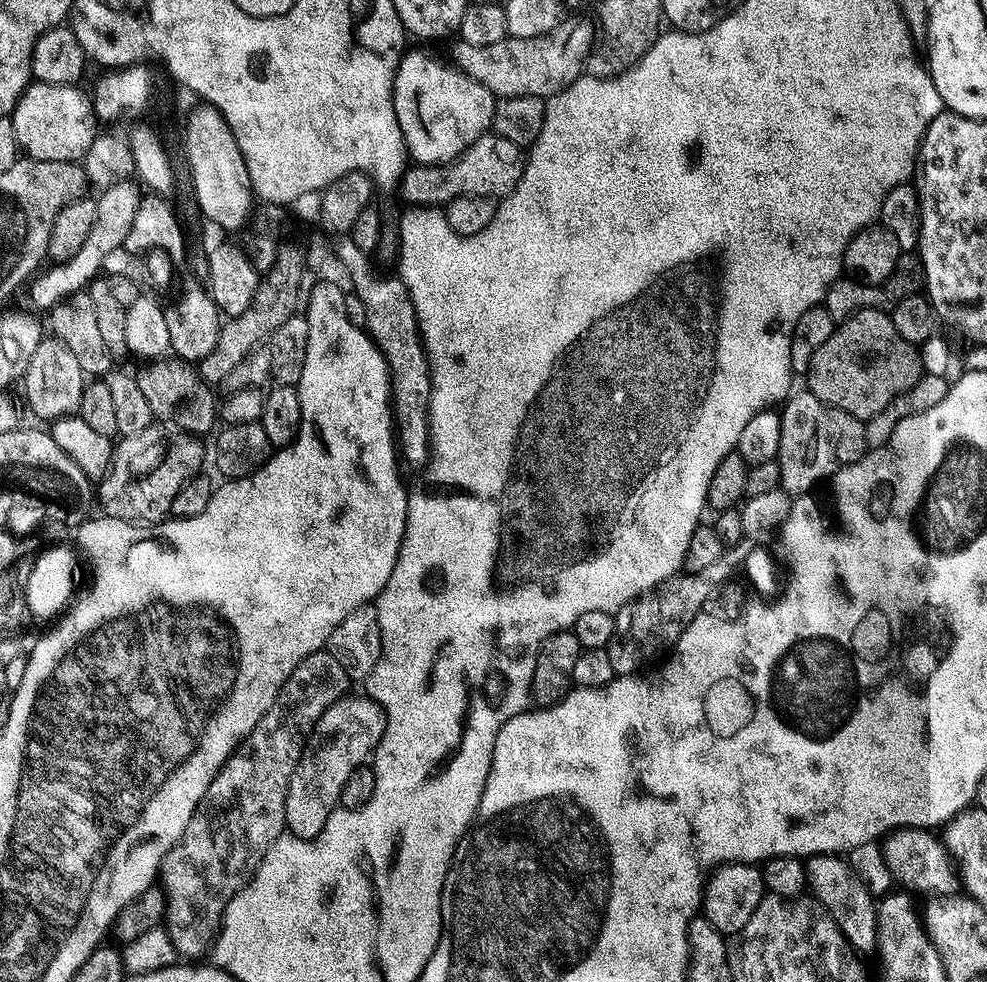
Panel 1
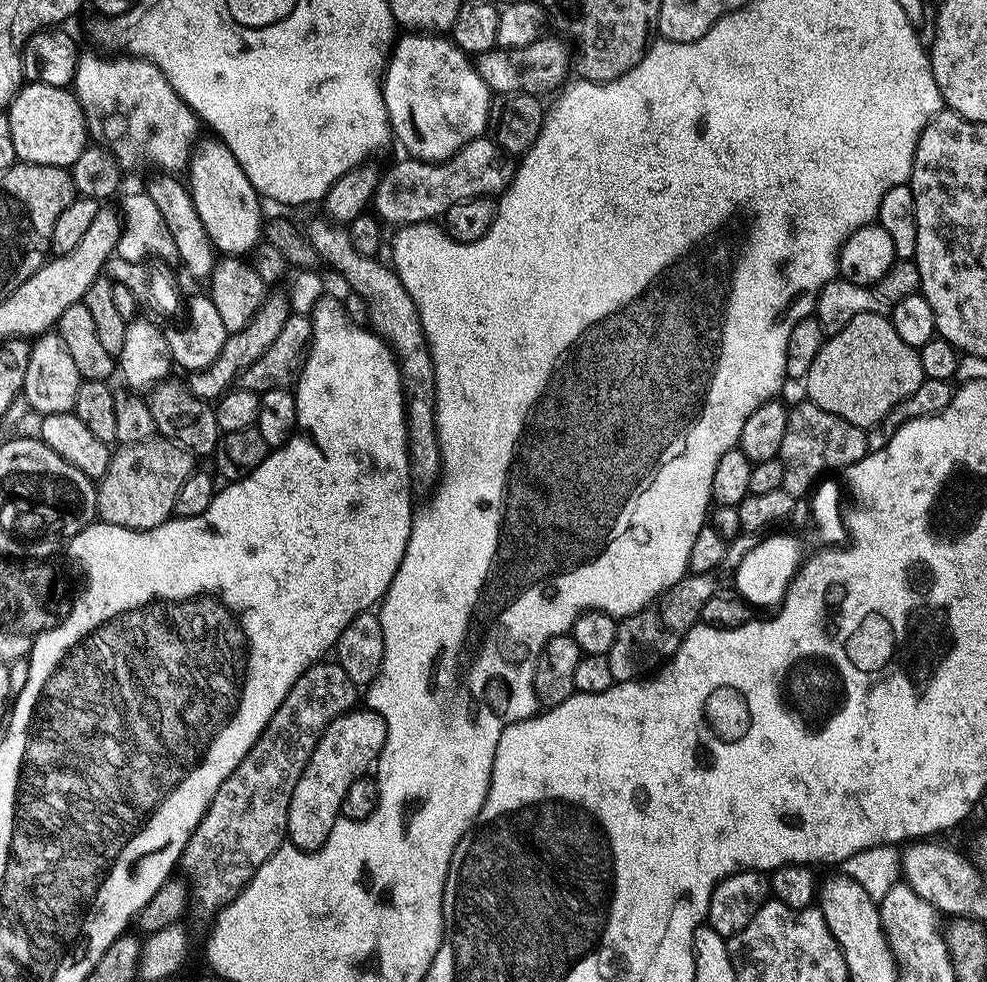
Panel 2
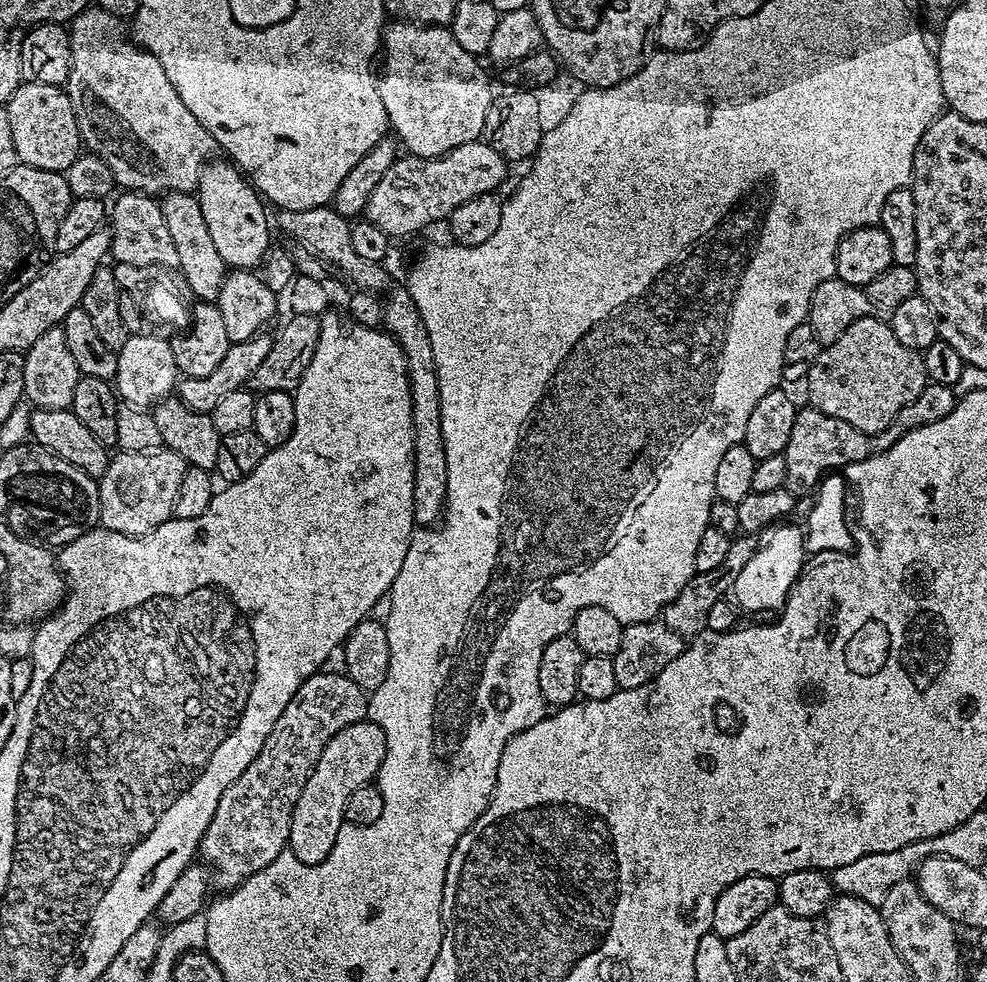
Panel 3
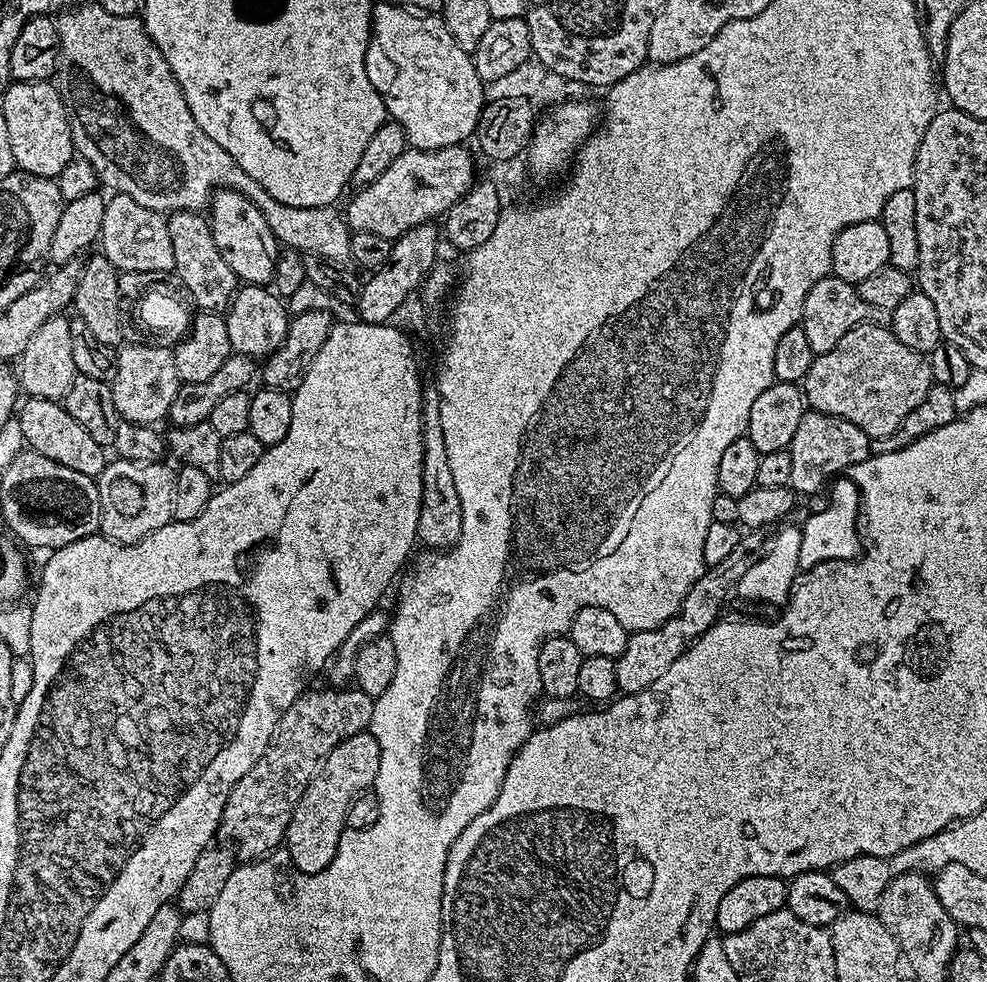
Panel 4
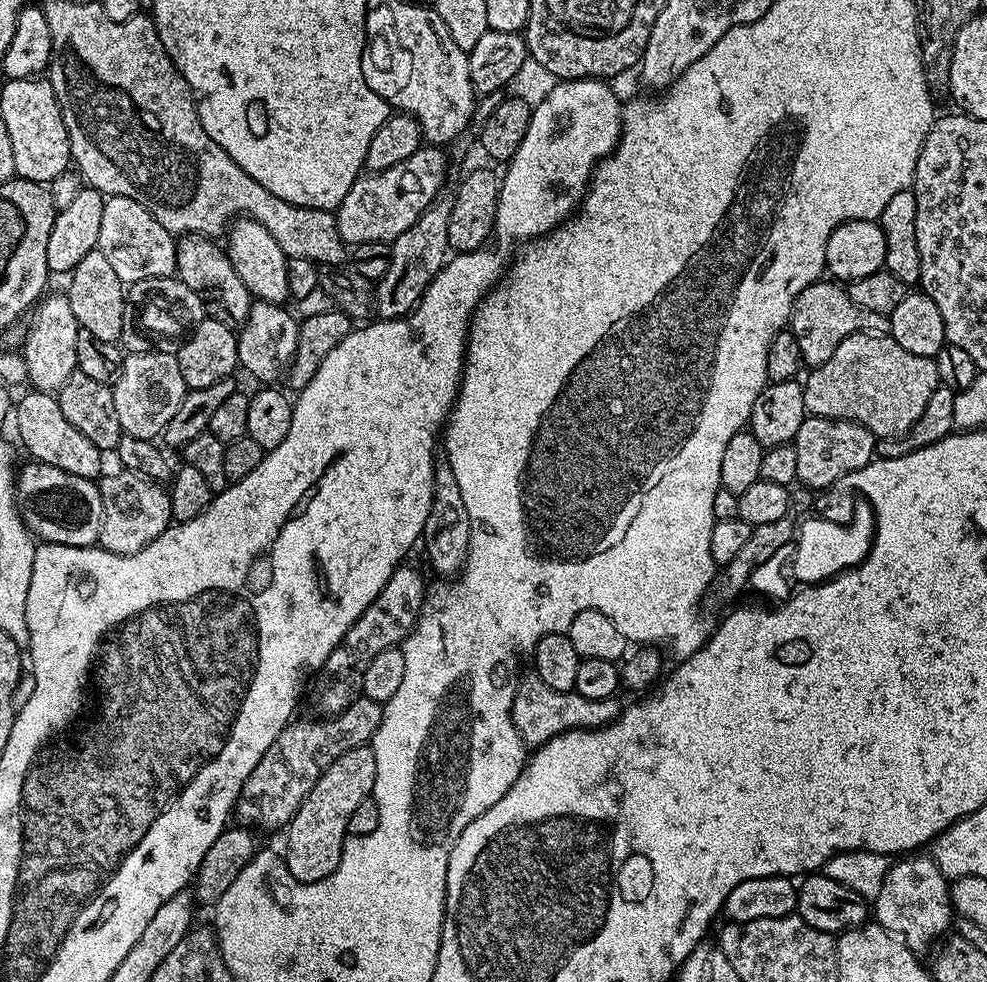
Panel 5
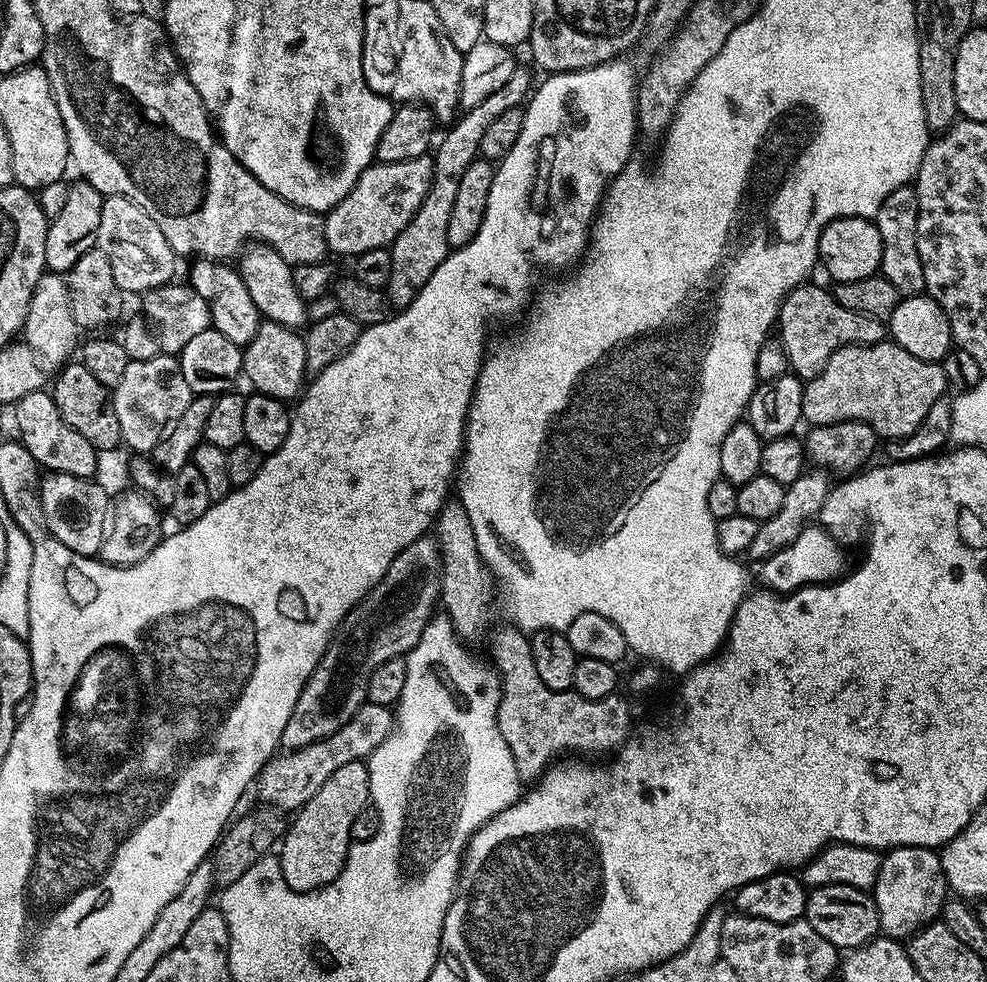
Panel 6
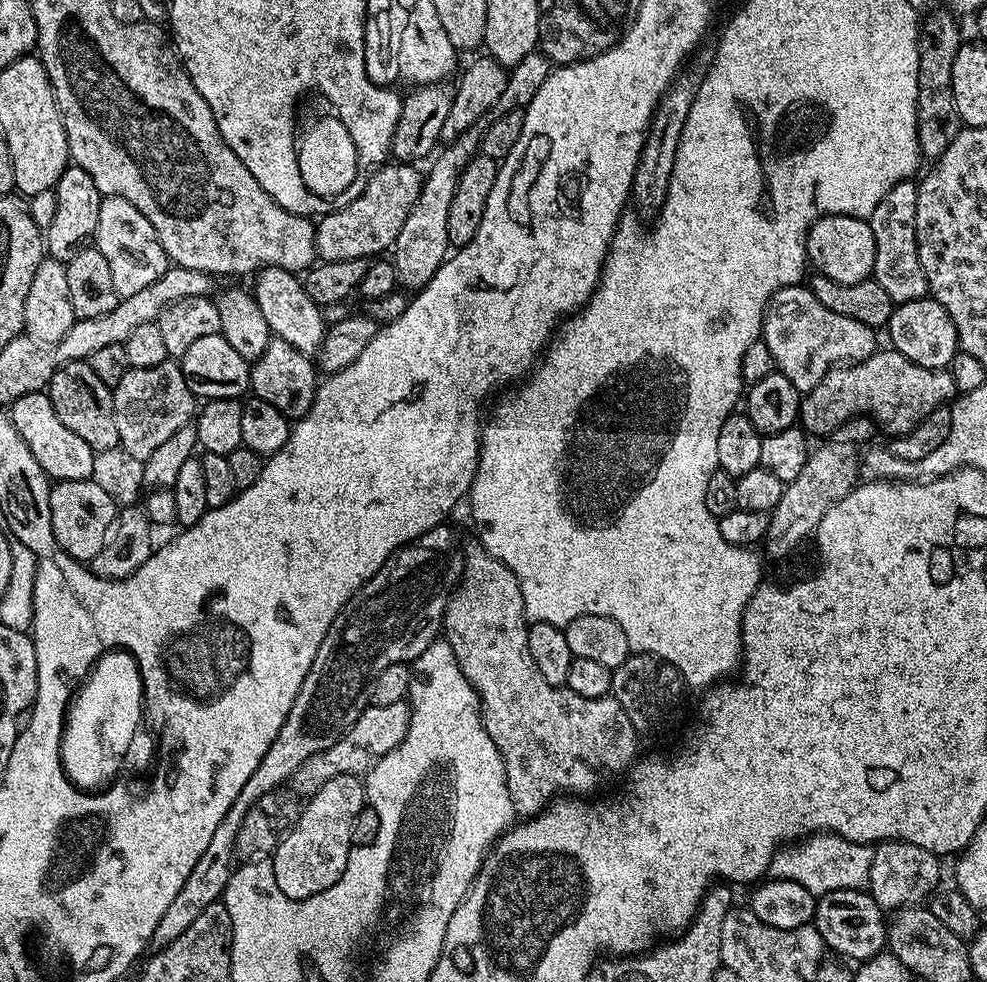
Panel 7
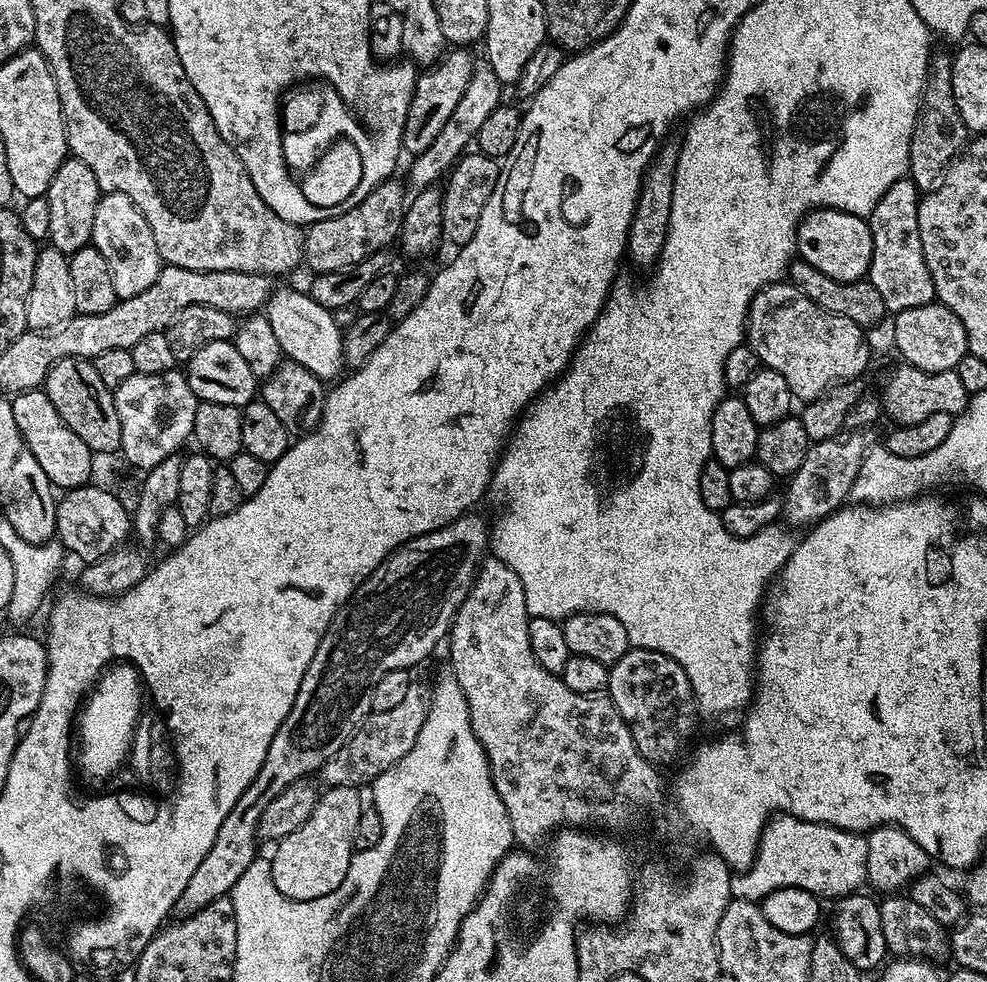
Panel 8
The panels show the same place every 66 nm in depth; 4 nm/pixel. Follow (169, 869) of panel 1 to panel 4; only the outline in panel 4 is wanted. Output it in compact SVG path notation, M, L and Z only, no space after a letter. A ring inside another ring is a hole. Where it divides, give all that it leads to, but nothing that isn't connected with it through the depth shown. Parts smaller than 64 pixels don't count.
M336 686L327 687L316 688L313 692L311 690L301 692L300 697L286 710L286 714L282 714L262 758L258 758L258 762L254 762L254 766L250 766L250 770L242 774L242 778L226 798L226 806L222 810L220 819L219 835L229 840L225 841L231 845L241 861L261 860L263 856L277 851L285 843L290 818L294 814L294 806L298 806L298 798L302 798L306 786L316 775L320 763L330 754L330 750L334 750L339 740L345 740L346 737L359 732L369 731L372 722L373 697L367 696L362 689L355 686L348 686L343 690Z

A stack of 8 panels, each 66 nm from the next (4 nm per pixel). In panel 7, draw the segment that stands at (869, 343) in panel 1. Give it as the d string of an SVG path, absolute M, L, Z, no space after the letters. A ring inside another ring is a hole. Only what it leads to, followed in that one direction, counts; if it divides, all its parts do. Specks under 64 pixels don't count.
M896 349L878 350L868 359L855 361L847 366L832 368L823 376L823 380L814 390L803 395L800 402L799 425L811 437L833 435L838 426L844 425L851 417L869 415L889 435L900 435L909 432L926 414L951 405L958 395L955 380L951 371L942 368L927 368L906 358Z

